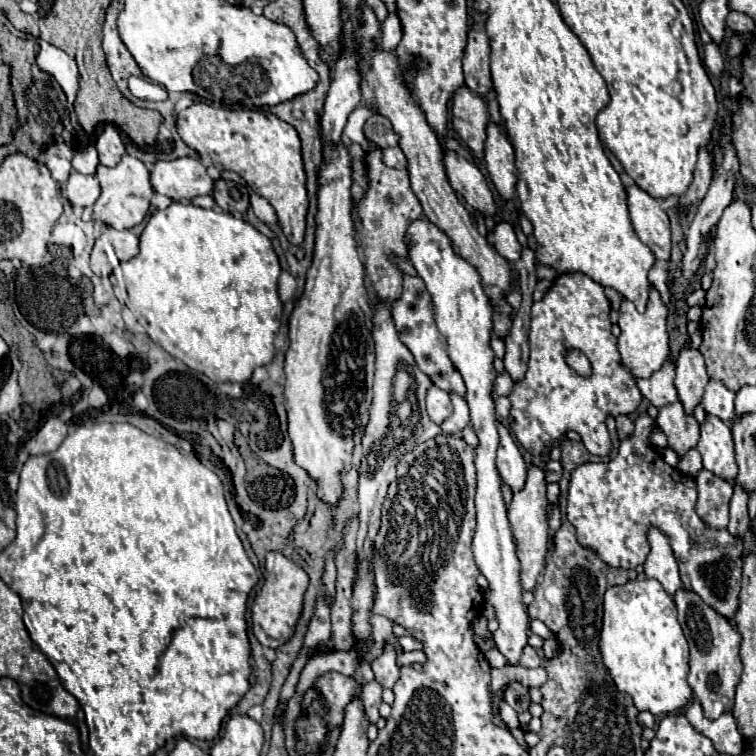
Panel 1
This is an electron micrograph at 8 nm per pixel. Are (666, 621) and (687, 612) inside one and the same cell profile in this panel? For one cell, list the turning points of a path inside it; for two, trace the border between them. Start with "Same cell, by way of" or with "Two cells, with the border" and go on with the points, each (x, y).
Two cells, with the border (673, 596), (677, 607), (677, 618), (689, 645), (689, 675), (687, 680), (690, 689), (692, 689), (693, 696)

